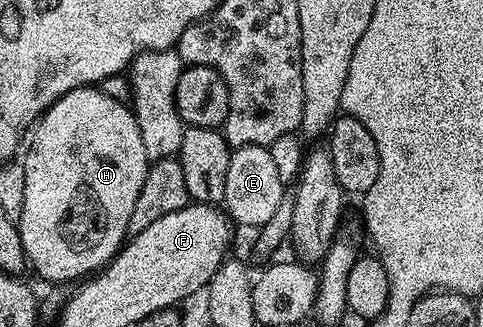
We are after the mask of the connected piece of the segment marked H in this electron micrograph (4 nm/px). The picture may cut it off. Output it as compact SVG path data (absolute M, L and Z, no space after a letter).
M98 87L75 89L59 97L44 112L31 137L32 146L28 149L28 158L23 158L22 161L26 171L26 203L24 204L22 215L18 219L24 255L30 269L33 269L38 276L45 277L48 281L77 280L76 282L79 282L81 279L87 278L89 275L103 269L120 252L128 237L130 215L134 215L134 203L138 203L138 191L142 191L142 183L146 179L146 171L150 164L146 155L146 147L142 147L142 135L136 122L136 114L132 112L125 102L110 99L110 95L102 95L102 91Z

